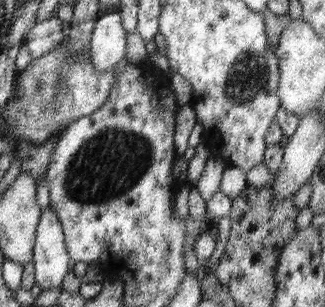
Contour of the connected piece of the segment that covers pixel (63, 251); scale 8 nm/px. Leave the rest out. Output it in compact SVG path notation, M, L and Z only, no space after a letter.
M46 207L37 229L34 253L35 283L43 290L62 286L64 276L70 269L69 254L65 243L64 227L57 214Z

